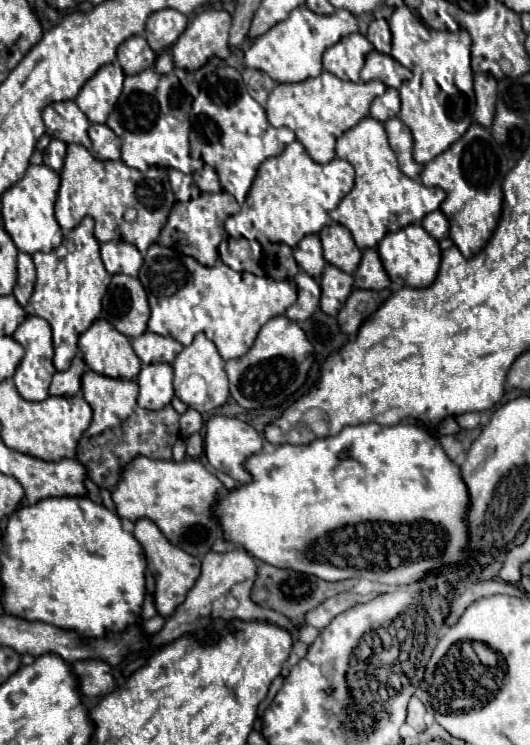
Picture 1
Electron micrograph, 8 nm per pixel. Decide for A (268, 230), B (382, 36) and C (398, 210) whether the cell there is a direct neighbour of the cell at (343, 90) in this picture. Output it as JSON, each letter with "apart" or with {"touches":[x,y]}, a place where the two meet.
{"A":{"touches":[310,156]},"B":"apart","C":{"touches":[347,130]}}

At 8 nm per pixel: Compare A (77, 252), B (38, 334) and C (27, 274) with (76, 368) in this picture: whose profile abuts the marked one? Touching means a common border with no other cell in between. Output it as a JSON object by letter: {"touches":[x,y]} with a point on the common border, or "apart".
{"A":{"touches":[70,364]},"B":{"touches":[50,383]},"C":"apart"}

